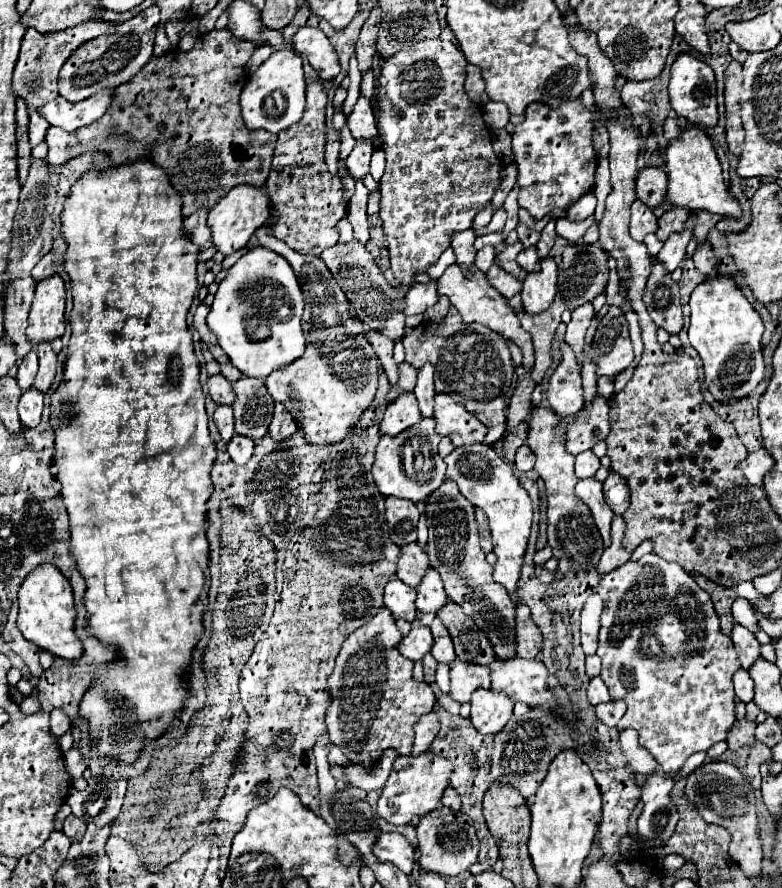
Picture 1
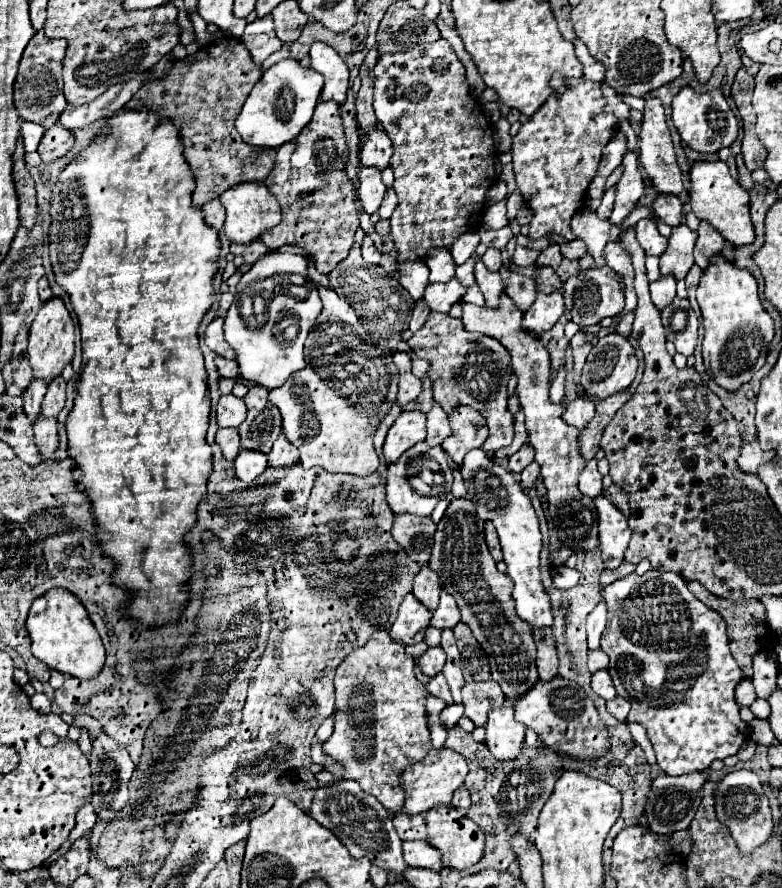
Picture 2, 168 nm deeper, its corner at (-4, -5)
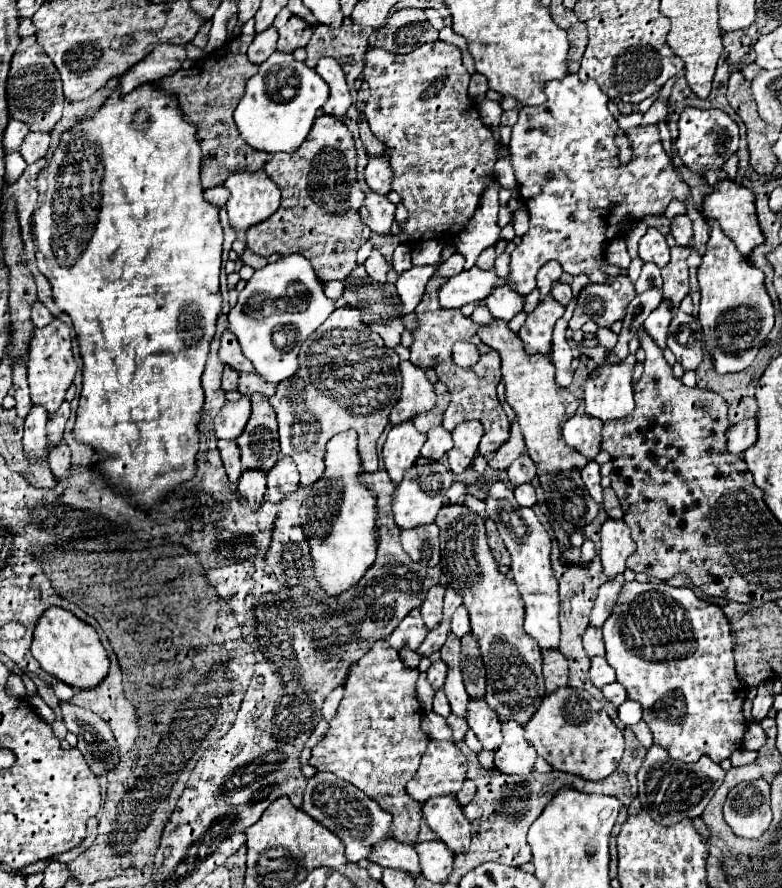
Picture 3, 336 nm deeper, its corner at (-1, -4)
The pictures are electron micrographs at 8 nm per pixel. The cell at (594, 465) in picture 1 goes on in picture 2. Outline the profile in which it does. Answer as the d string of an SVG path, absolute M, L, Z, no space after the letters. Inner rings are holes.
M590 460L580 474L580 490L590 498L602 496L602 474L598 472L596 460Z

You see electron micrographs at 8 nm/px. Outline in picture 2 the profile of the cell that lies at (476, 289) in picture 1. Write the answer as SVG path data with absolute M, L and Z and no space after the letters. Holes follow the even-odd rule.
M502 294L500 308L480 308L462 302L462 322L468 332L480 332L484 336L496 338L512 356L512 372L518 378L516 394L518 402L526 414L526 430L528 444L536 450L536 464L540 466L540 476L548 490L548 510L558 528L558 536L564 546L584 548L584 552L592 552L598 548L598 512L592 498L584 496L578 490L578 476L586 466L586 460L580 454L578 446L578 428L570 428L562 420L564 404L550 402L550 354L542 346L542 342L526 332L522 332L522 312L514 306L514 302Z

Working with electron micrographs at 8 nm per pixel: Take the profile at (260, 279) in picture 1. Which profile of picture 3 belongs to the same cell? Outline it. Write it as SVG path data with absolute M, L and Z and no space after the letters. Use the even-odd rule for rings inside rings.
M291 253L281 257L275 263L267 263L265 267L257 269L253 277L247 281L245 289L239 293L237 305L229 311L229 331L237 337L243 355L253 363L257 375L261 375L269 383L281 383L283 379L295 375L297 371L297 353L303 341L333 313L335 305L323 293L323 283L317 279L309 259L303 255Z

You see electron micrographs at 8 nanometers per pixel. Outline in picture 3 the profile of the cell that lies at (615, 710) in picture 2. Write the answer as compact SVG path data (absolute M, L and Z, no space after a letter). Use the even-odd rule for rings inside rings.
M611 683L611 685L607 685L607 687L603 687L601 689L603 691L603 695L605 695L605 699L609 701L609 703L613 703L615 707L621 707L621 703L627 699L627 693L625 693L625 687L621 685L621 683Z

